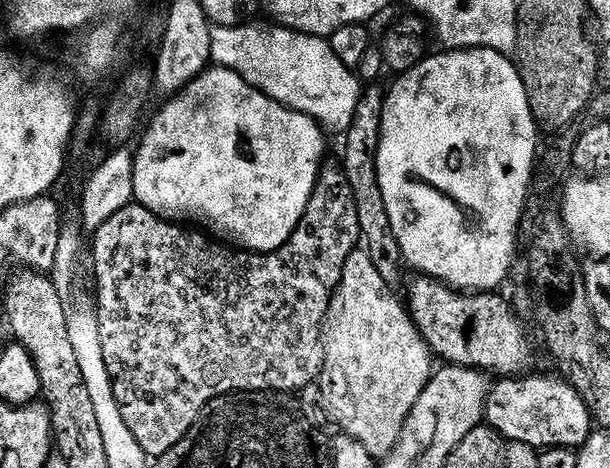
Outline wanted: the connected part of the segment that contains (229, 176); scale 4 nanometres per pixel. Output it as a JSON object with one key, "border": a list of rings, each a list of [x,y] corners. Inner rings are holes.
{"border":[[[219,67],[204,69],[179,93],[175,96],[169,96],[166,103],[168,103],[168,106],[149,123],[148,130],[145,131],[144,138],[141,139],[140,146],[137,147],[136,153],[134,152],[132,157],[133,195],[135,200],[164,221],[173,223],[193,221],[196,224],[193,226],[207,231],[213,238],[219,239],[237,250],[253,253],[274,253],[281,249],[296,232],[298,223],[312,198],[316,181],[320,178],[321,168],[326,161],[326,158],[324,158],[325,130],[312,117],[307,117],[298,111],[287,109],[286,106],[280,105],[276,101],[271,101],[265,93],[250,87],[250,83],[246,83],[246,79],[242,79],[234,71]]]}

